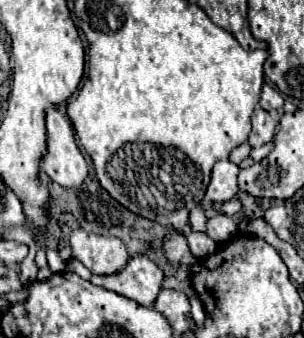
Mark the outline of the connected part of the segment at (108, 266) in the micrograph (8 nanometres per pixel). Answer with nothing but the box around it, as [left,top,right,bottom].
[70,228,128,274]

